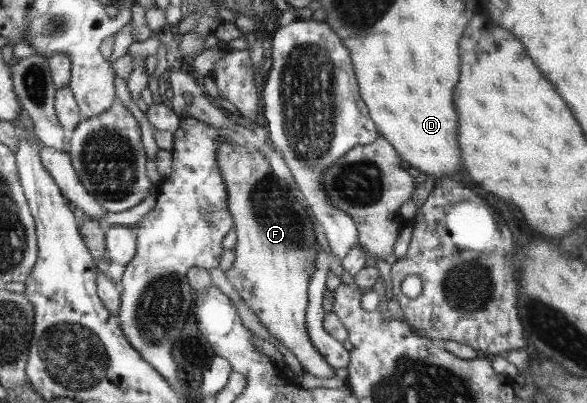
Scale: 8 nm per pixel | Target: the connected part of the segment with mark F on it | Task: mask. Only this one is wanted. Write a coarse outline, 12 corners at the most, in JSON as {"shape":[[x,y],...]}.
{"shape":[[227,138],[237,236],[226,279],[305,372],[318,242],[306,202]]}

